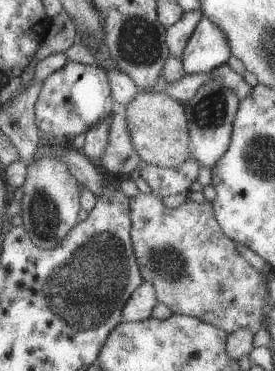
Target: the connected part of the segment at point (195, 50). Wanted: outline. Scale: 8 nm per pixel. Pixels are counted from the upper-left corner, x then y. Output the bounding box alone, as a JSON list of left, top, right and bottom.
[183,17,232,74]

